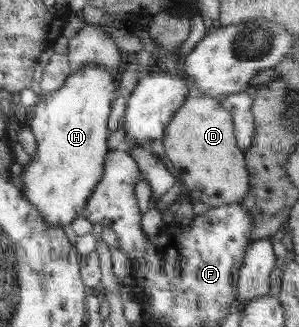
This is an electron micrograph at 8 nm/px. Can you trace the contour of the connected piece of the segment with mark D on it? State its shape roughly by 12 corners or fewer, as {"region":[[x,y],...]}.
{"region":[[187,97],[162,137],[191,200],[221,207],[249,191],[232,115]]}

